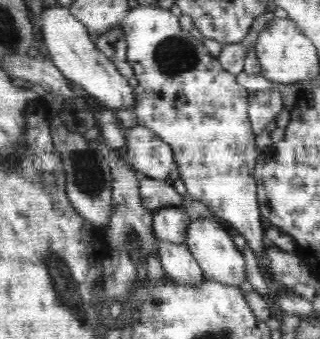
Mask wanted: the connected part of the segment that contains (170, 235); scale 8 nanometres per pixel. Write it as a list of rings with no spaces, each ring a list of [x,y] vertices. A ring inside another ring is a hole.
[[[166,206],[154,211],[152,216],[153,233],[159,241],[185,244],[186,233],[191,219],[181,208]]]

